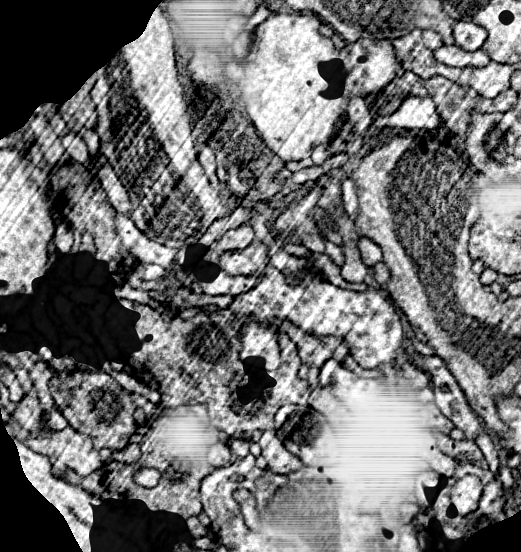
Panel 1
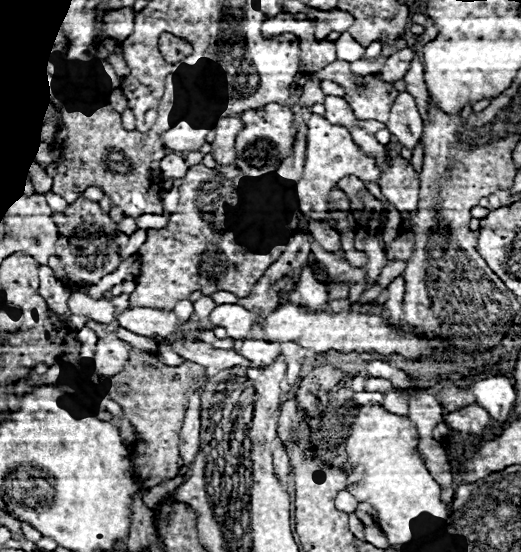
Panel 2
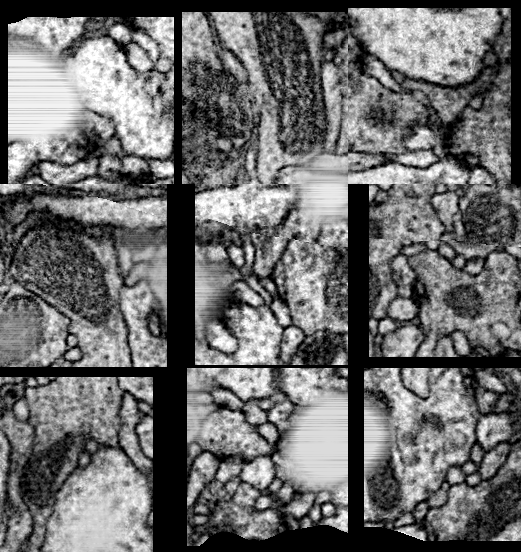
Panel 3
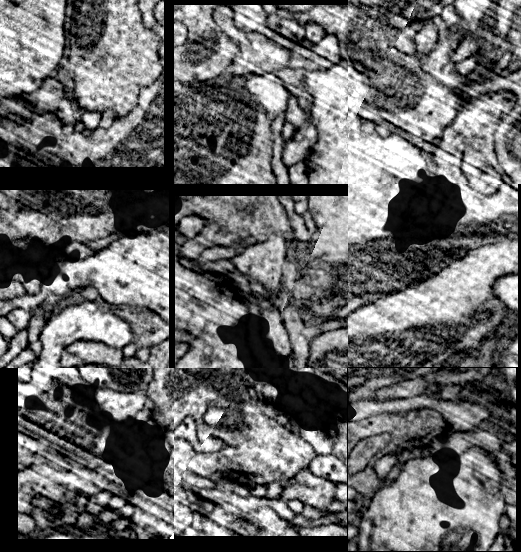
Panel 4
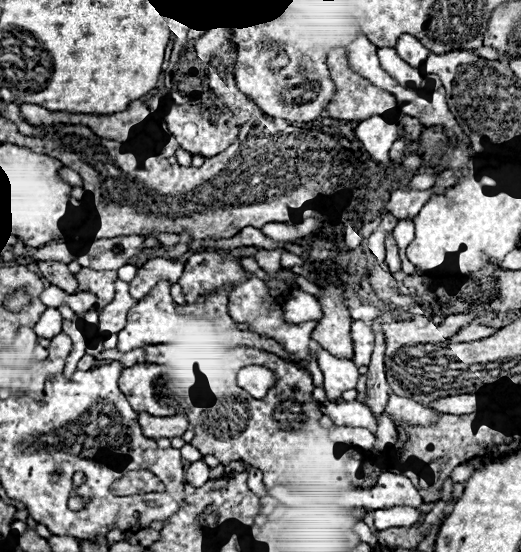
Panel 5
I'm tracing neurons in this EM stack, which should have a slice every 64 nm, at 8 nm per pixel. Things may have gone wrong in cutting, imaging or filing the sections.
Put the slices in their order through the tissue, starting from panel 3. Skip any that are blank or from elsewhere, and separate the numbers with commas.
3, 2, 5, 1, 4

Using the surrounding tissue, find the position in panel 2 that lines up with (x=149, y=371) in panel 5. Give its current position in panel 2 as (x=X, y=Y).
(x=281, y=137)

